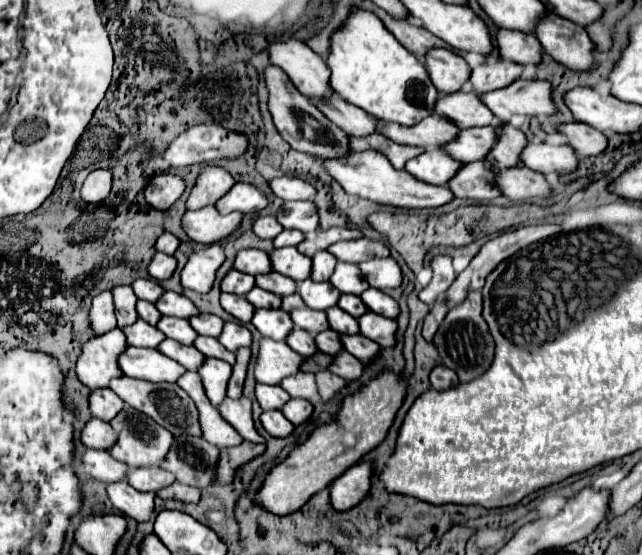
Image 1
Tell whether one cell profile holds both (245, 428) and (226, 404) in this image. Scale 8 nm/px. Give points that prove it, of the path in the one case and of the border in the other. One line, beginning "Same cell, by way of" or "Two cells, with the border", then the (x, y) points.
Same cell, by way of (234, 415)

